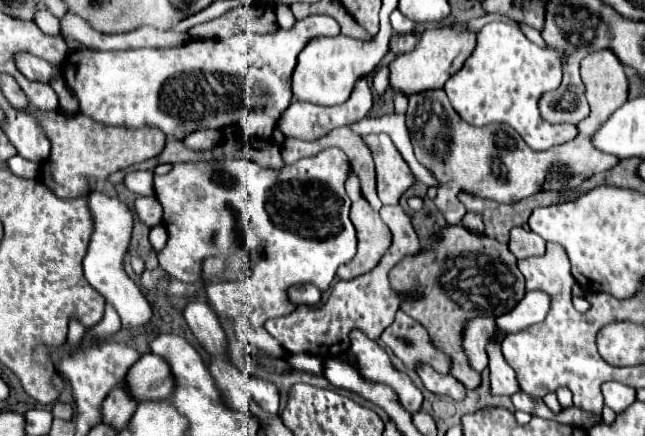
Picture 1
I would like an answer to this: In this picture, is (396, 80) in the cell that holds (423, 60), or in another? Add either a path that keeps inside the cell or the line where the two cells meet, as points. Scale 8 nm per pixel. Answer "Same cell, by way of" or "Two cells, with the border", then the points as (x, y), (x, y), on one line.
Same cell, by way of (410, 69)

